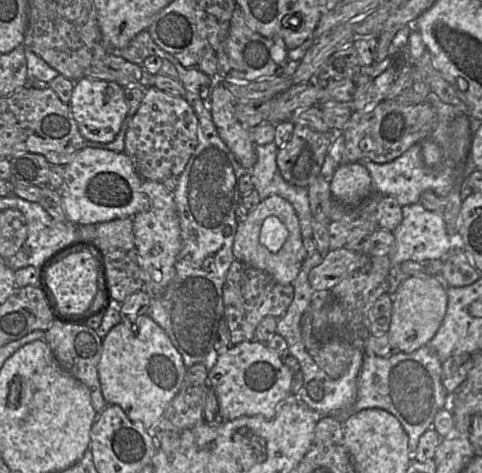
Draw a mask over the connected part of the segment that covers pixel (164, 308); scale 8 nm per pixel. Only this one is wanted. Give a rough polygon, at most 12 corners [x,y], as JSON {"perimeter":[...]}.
{"perimeter":[[148,30],[118,54],[178,71],[198,144],[173,192],[181,248],[147,314],[189,368],[224,317],[246,170],[185,68]]}

